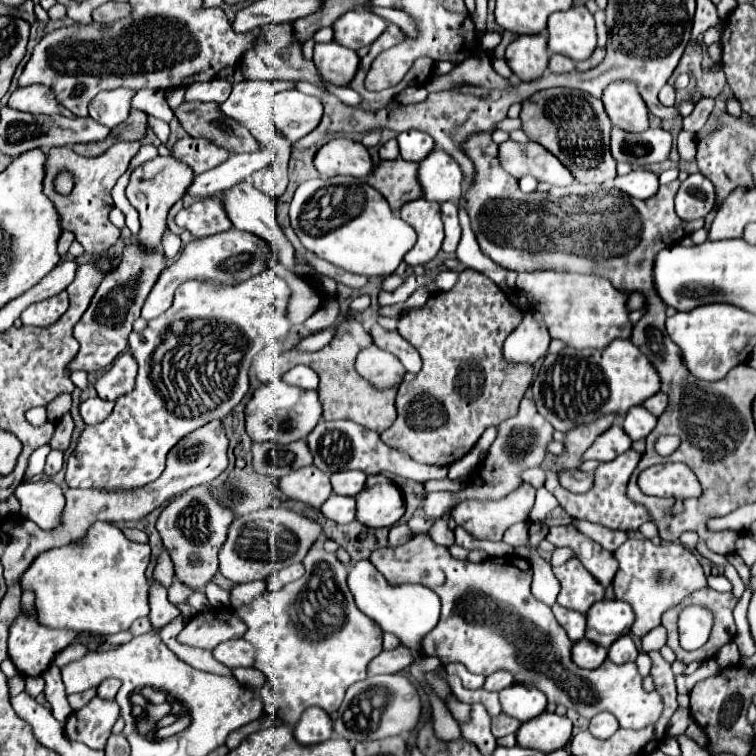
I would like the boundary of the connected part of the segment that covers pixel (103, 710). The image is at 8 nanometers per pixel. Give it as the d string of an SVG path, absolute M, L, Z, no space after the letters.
M93 697L83 709L73 711L65 725L71 741L81 741L91 749L105 749L111 727L119 719L119 705L101 697Z

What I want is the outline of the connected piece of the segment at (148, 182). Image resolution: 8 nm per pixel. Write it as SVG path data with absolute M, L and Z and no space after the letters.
M157 155L155 159L143 163L141 167L137 167L131 177L129 177L129 185L125 189L129 203L139 211L141 215L141 231L137 235L137 239L141 241L141 245L145 245L147 249L157 249L161 245L161 235L167 229L167 213L169 209L183 199L183 195L187 193L189 185L193 183L193 169L189 169L189 165L181 163L179 159L175 159L173 155Z

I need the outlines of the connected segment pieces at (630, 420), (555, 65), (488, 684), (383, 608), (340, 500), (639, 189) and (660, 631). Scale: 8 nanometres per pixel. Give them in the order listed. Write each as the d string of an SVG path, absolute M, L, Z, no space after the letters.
M639 405L639 407L633 407L627 411L625 421L623 421L623 429L633 441L637 441L637 439L647 437L653 431L655 423L657 423L657 417L653 417L645 407Z
M551 55L549 59L549 71L551 73L569 73L575 69L575 61L565 57L565 55Z
M497 671L497 673L493 673L485 679L483 689L497 693L497 691L509 687L509 685L513 685L513 675L509 675L509 671Z
M361 559L349 569L349 589L357 601L357 607L369 615L383 631L393 633L401 645L405 645L413 653L413 661L423 659L421 639L437 625L441 601L437 593L421 584L403 584L393 587L385 581L385 577L371 565L369 559Z
M331 495L323 505L321 513L335 523L351 523L355 519L355 497Z
M635 169L625 177L617 177L615 187L635 199L649 199L659 191L659 177L651 171Z
M657 627L653 631L649 631L645 637L643 637L643 651L645 653L651 653L651 651L659 651L667 641L667 631L665 627Z

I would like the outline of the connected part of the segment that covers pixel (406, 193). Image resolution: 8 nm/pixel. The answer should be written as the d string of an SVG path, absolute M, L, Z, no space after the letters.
M405 159L379 161L379 165L375 165L373 173L367 177L367 183L373 185L387 199L393 213L397 213L407 201L423 197L417 181L417 167L417 163Z

